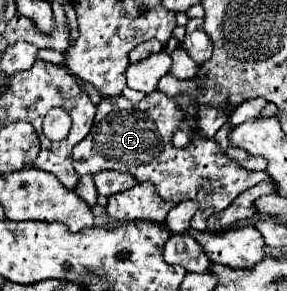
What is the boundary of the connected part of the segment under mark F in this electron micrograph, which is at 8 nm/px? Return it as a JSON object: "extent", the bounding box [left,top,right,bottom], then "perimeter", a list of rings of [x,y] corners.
{"extent":[73,91,271,231],"perimeter":[[[159,91],[145,95],[145,99],[139,103],[133,103],[123,95],[105,97],[97,105],[97,115],[89,135],[73,149],[73,167],[79,175],[95,175],[105,169],[131,173],[139,183],[153,183],[163,201],[181,203],[195,199],[199,203],[199,210],[192,218],[190,227],[205,231],[209,215],[223,211],[249,187],[261,181],[271,181],[271,175],[243,169],[221,153],[213,139],[195,137],[195,141],[185,149],[175,149],[171,137],[177,131],[179,121],[181,111],[177,105],[173,105],[173,101],[169,101],[169,97],[165,97],[165,93]]]}

